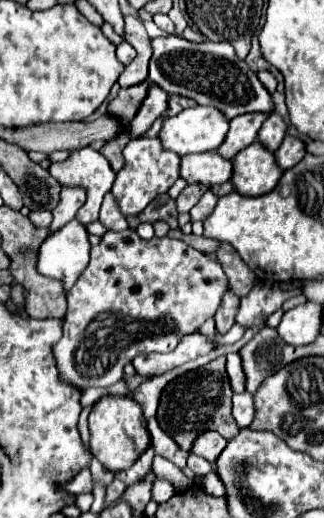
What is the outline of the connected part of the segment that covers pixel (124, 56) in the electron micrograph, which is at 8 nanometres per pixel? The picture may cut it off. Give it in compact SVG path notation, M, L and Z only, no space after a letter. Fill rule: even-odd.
M122 41L122 43L118 45L118 49L116 49L116 55L118 55L118 61L120 61L120 63L128 65L128 63L136 57L136 49L134 49L130 43Z

